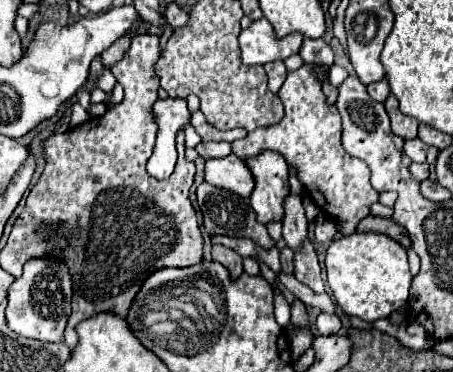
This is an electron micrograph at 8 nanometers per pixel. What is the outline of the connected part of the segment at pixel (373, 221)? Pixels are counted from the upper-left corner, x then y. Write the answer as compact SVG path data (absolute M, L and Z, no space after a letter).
M368 215L364 217L356 231L372 231L372 233L384 233L388 237L392 237L394 241L398 241L402 247L410 247L410 239L406 235L406 231L396 225L392 219L386 219L386 217L374 217L374 215Z

